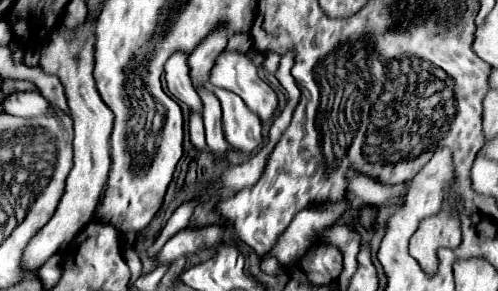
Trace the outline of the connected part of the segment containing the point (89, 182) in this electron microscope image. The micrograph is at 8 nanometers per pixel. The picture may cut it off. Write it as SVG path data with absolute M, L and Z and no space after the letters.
M86 21L80 29L70 31L64 25L56 27L50 37L46 39L44 47L40 49L40 67L46 73L58 75L68 97L68 105L72 111L74 121L74 167L66 181L66 191L62 201L54 213L54 217L40 229L40 233L28 243L24 251L24 263L30 269L38 269L52 257L60 243L70 241L86 223L92 221L92 213L98 205L98 199L104 191L108 171L110 171L110 151L108 151L108 137L112 133L114 113L106 107L102 97L98 95L96 81L94 81L94 21Z

